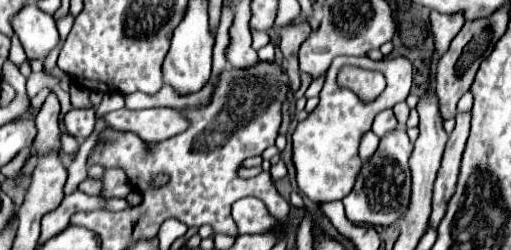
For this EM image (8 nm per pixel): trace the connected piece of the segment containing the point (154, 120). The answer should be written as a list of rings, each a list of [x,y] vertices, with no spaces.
[[[154,107],[154,109],[118,109],[104,115],[112,129],[122,129],[136,133],[144,141],[166,141],[178,133],[184,133],[190,127],[190,121],[168,107]]]

